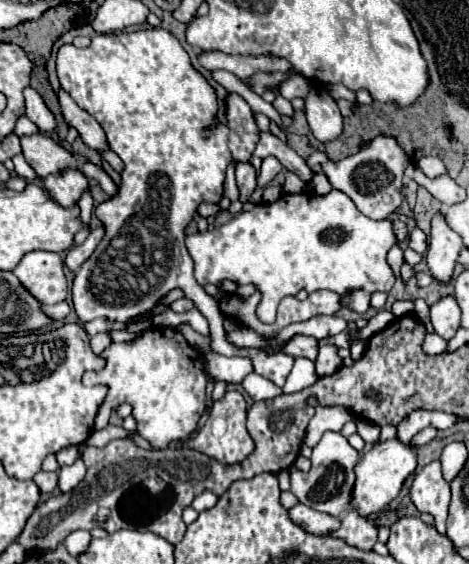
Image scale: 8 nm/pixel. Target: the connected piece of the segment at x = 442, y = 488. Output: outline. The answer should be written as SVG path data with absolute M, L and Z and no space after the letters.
M440 461L428 463L420 473L414 475L410 487L410 499L420 513L434 515L436 531L444 535L448 503L450 503L450 483L442 477Z

